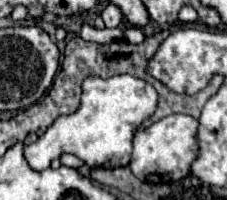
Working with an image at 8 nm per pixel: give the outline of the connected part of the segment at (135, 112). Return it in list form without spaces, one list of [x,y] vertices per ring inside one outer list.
[[[120,74],[112,78],[98,78],[98,76],[88,76],[82,84],[82,102],[80,108],[70,114],[70,116],[60,116],[34,144],[24,146],[24,156],[30,164],[32,170],[46,170],[52,160],[56,160],[62,154],[74,154],[78,156],[88,168],[118,168],[118,166],[128,166],[130,164],[130,154],[132,154],[132,138],[134,132],[140,128],[140,124],[150,118],[156,110],[158,104],[158,92],[154,86],[146,80],[134,78],[130,74]]]

